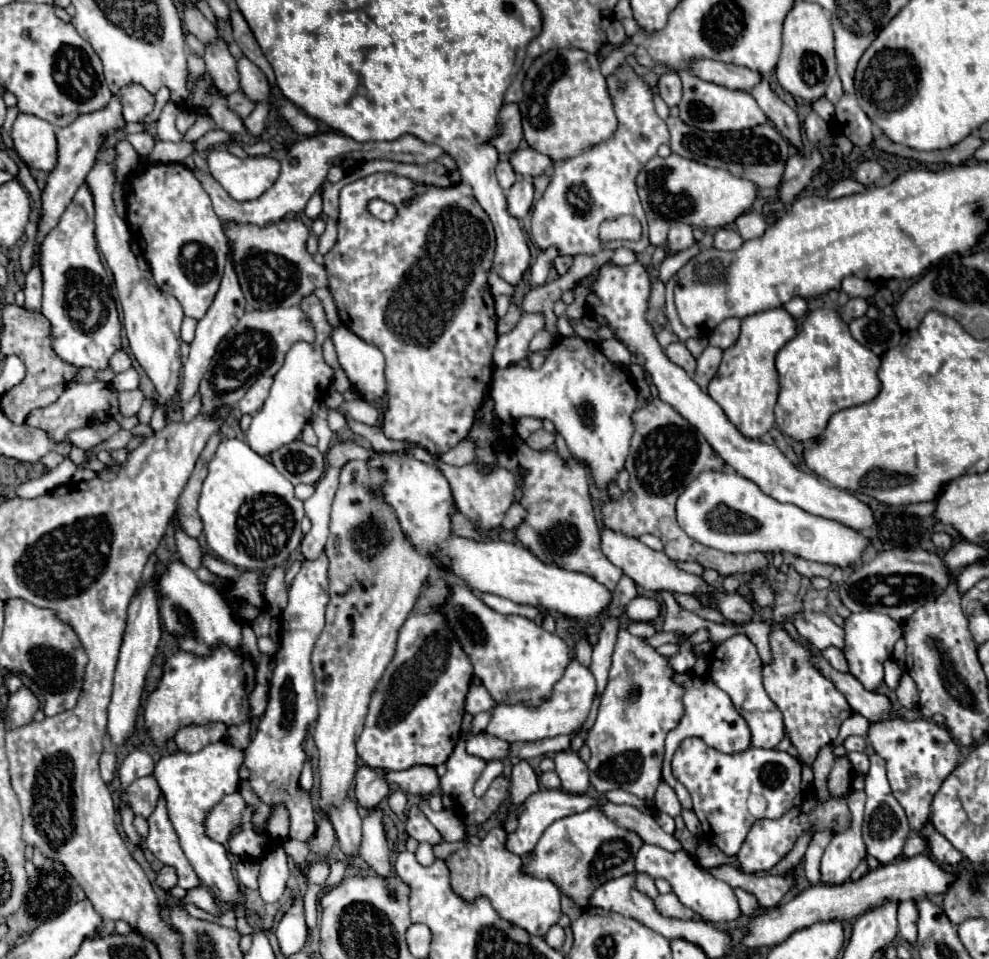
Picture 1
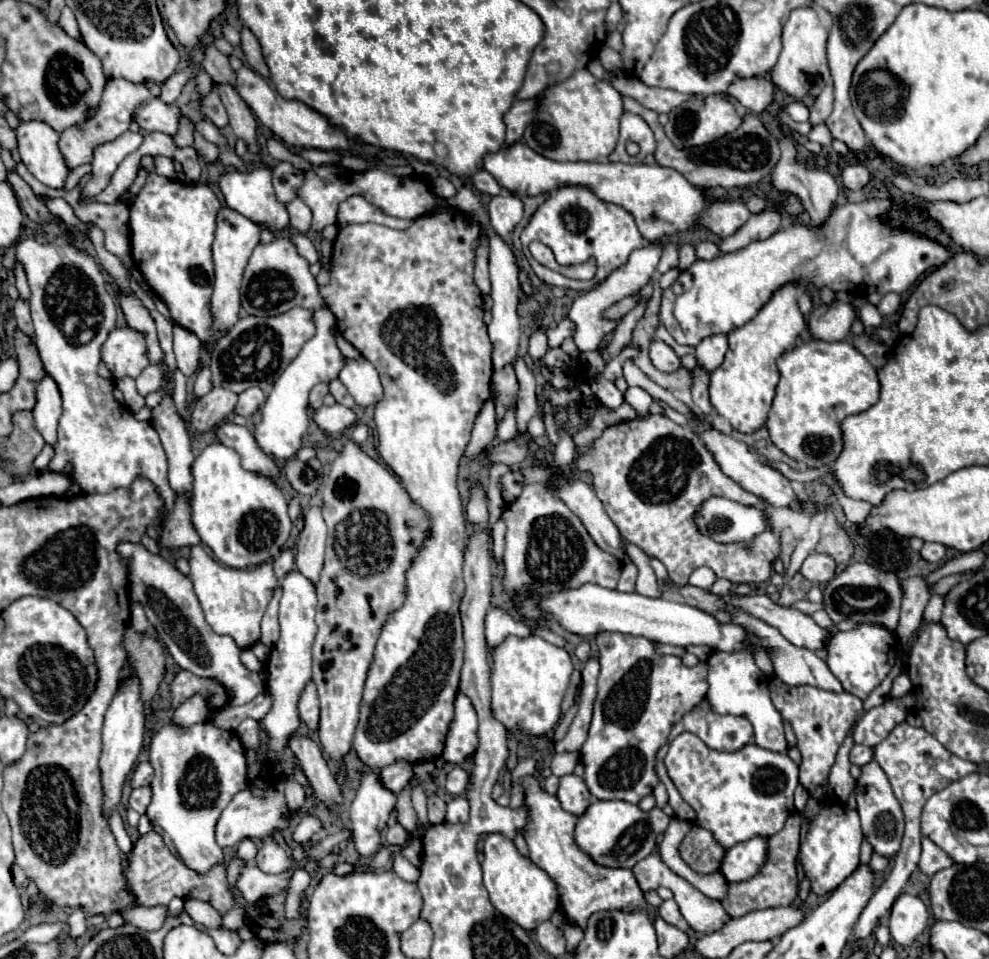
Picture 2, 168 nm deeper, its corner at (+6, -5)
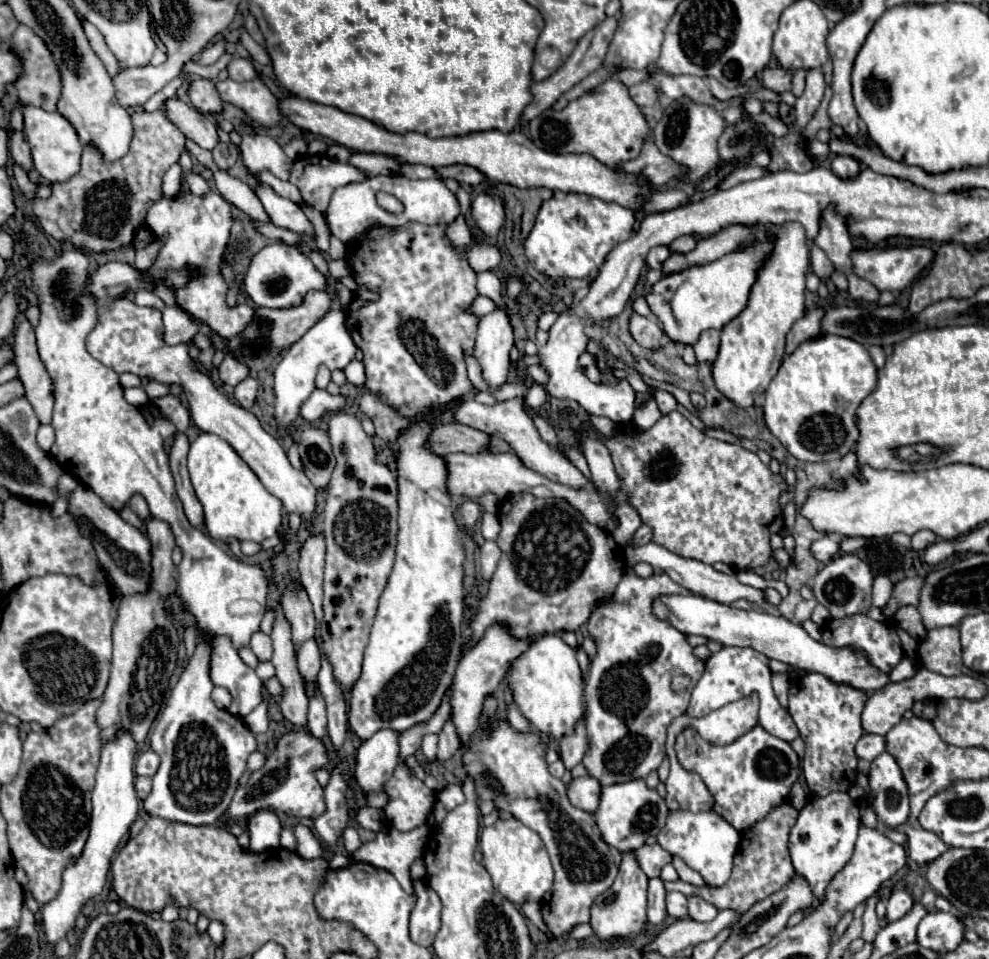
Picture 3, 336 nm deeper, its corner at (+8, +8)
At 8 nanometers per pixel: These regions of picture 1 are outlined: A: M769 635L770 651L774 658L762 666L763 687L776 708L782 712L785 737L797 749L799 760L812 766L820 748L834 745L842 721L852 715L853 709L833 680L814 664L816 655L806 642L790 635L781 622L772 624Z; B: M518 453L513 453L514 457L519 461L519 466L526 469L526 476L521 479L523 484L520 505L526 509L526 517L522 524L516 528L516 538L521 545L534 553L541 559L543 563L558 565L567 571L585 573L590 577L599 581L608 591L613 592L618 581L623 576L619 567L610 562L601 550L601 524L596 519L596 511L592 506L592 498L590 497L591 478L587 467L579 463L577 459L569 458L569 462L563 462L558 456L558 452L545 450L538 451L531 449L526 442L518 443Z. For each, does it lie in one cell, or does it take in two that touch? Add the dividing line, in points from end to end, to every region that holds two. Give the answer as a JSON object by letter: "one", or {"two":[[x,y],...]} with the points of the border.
{"A":"one","B":"one"}

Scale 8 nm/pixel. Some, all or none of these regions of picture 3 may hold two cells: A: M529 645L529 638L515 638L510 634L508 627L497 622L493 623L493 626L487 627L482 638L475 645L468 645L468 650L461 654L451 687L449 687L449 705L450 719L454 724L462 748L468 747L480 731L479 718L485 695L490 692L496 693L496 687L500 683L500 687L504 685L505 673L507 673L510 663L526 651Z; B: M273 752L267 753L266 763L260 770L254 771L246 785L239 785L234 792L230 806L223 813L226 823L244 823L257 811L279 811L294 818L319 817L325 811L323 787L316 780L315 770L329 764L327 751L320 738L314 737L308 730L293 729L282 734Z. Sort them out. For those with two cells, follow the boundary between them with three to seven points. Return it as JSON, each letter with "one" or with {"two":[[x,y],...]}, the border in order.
{"A":"one","B":"one"}

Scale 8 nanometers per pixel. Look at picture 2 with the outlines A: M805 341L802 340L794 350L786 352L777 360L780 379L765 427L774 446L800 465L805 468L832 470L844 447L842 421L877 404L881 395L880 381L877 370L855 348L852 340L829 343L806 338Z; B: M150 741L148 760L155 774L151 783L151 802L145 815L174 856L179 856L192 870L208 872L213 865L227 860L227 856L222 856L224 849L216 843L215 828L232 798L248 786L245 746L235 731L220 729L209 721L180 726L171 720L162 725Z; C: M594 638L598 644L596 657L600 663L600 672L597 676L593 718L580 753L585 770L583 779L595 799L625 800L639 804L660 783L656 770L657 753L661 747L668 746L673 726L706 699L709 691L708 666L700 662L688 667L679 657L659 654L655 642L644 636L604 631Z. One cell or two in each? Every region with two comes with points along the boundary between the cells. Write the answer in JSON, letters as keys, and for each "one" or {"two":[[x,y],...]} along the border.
{"A":"one","B":"one","C":"one"}

